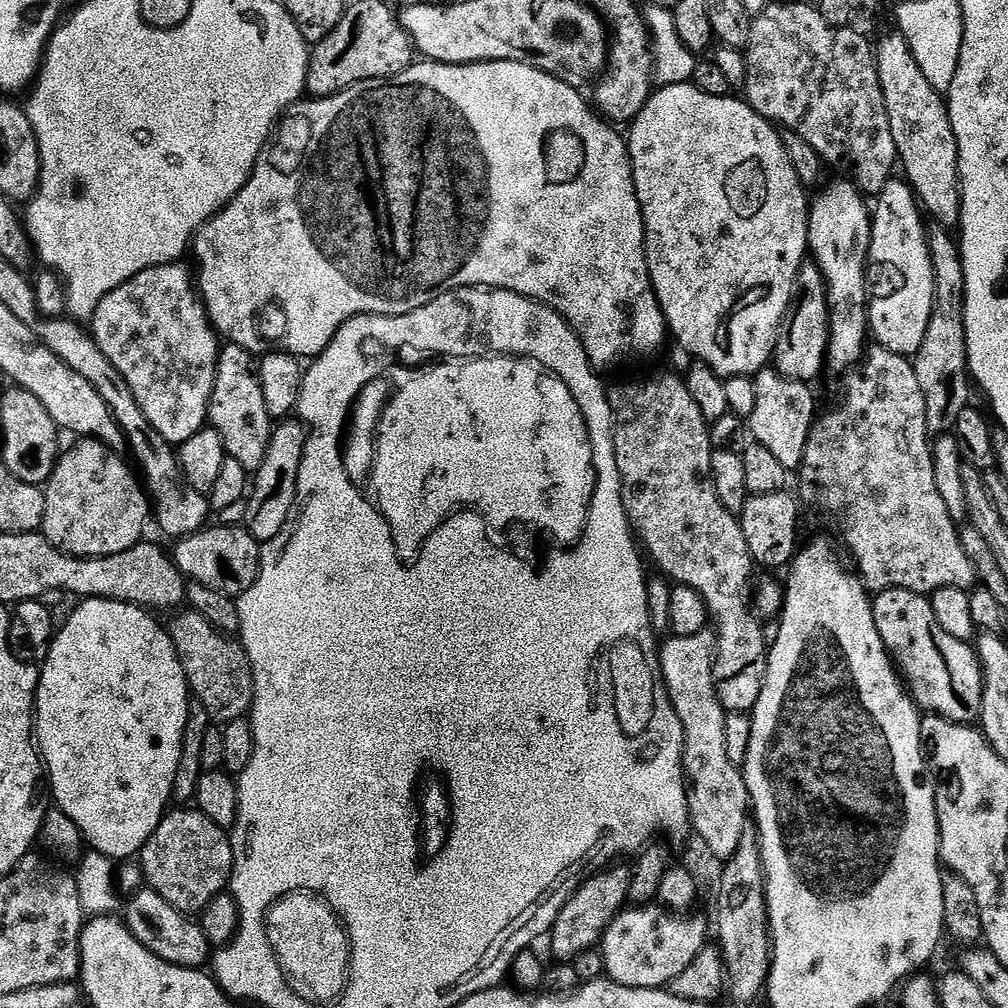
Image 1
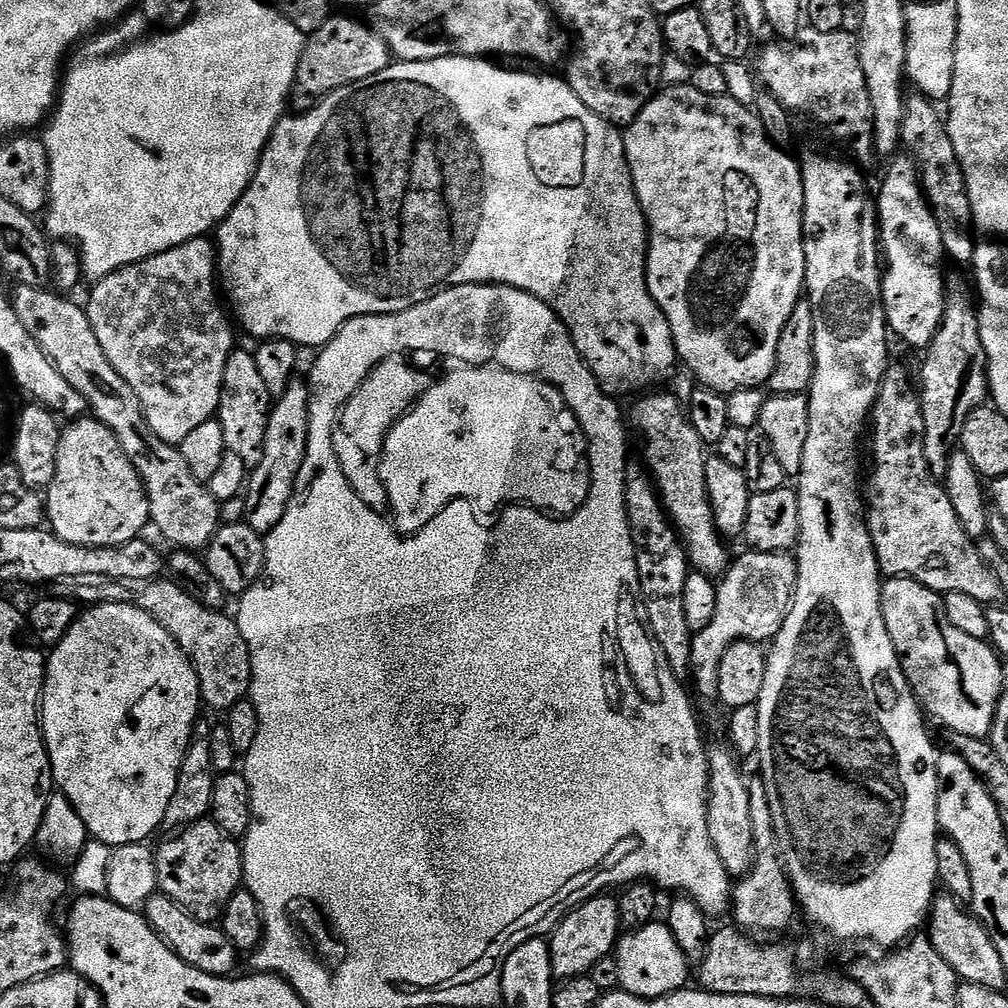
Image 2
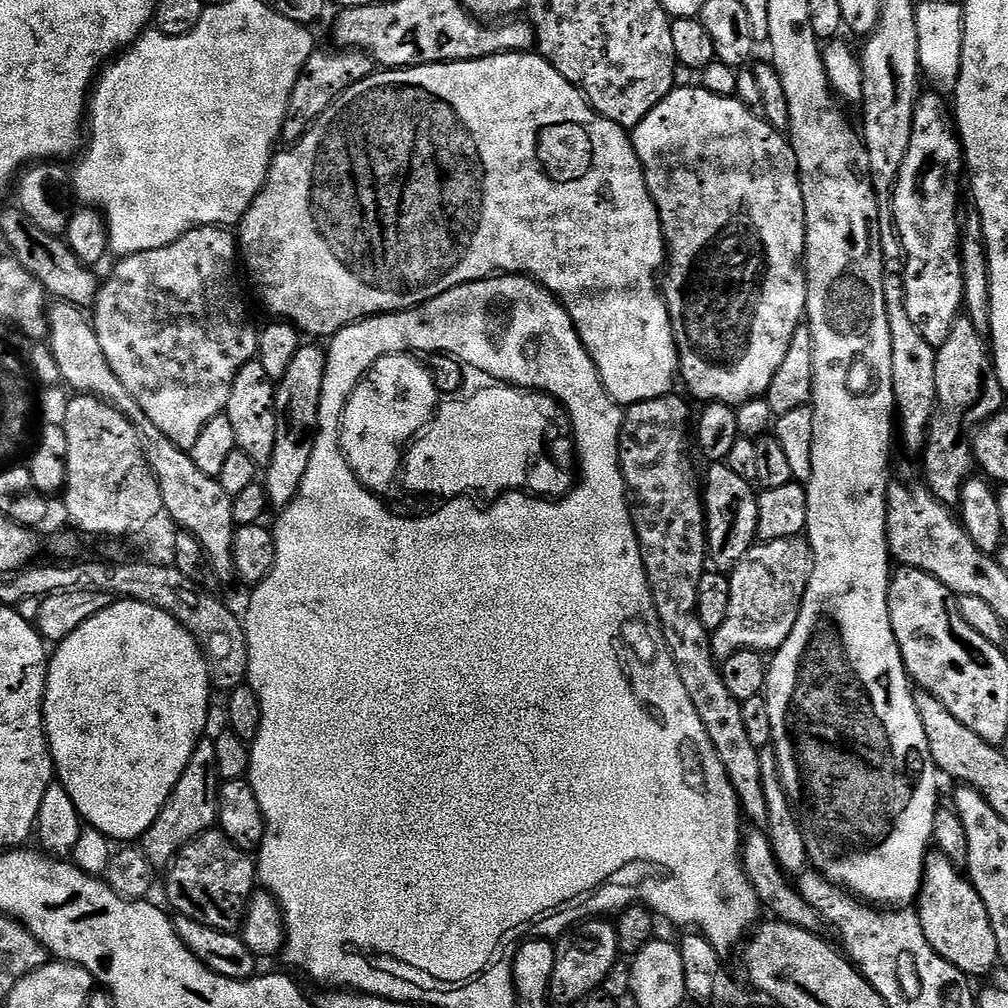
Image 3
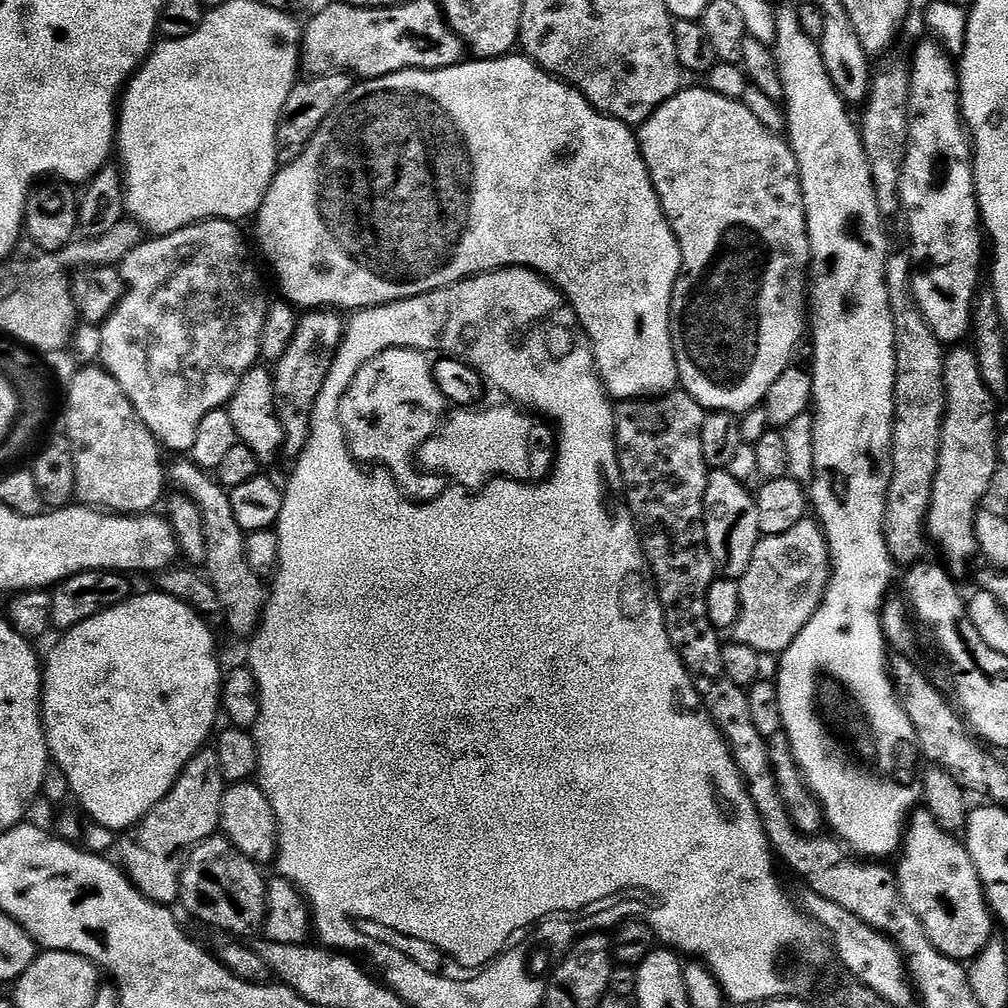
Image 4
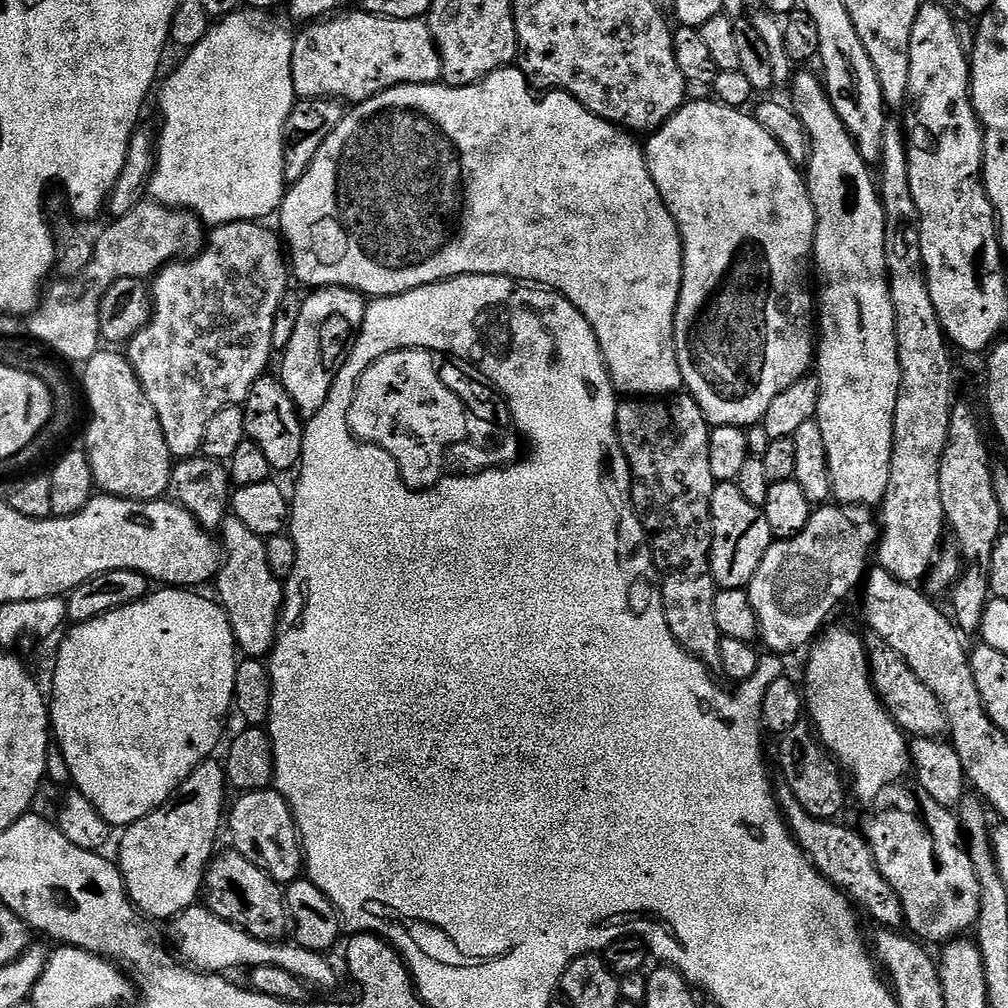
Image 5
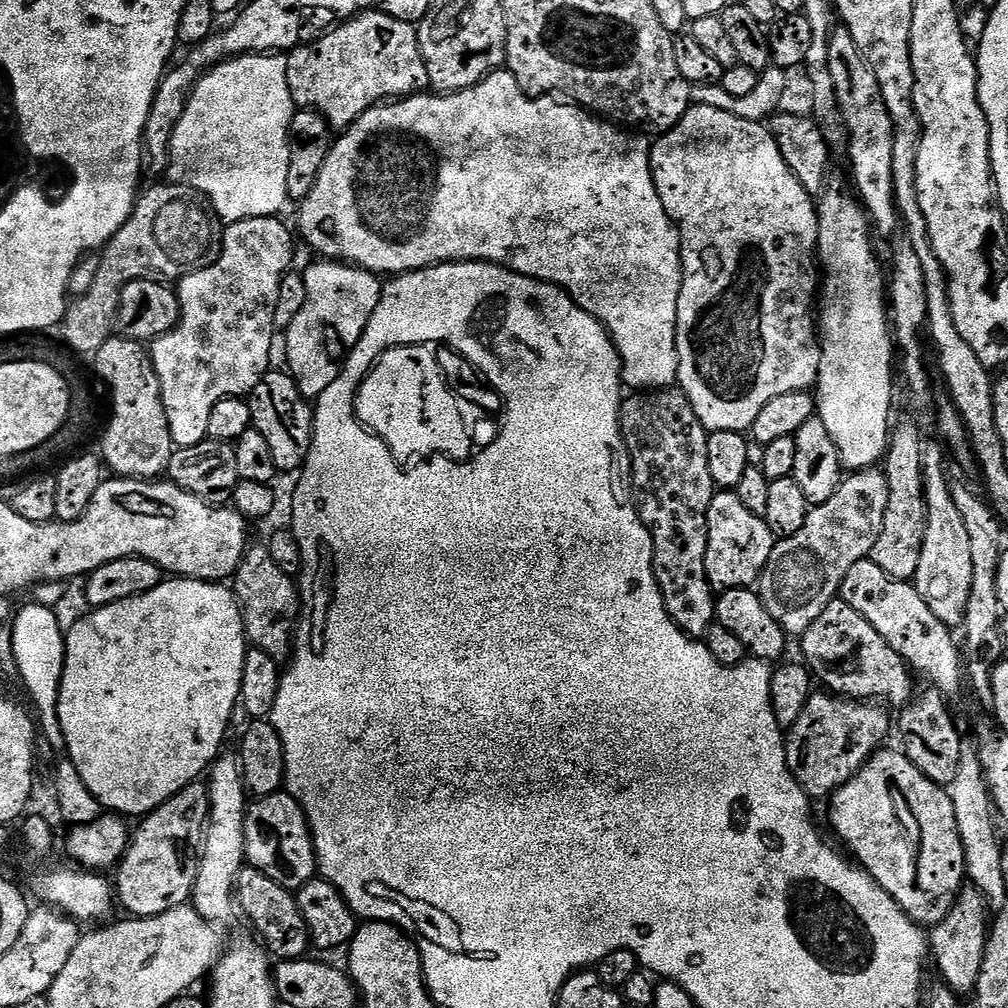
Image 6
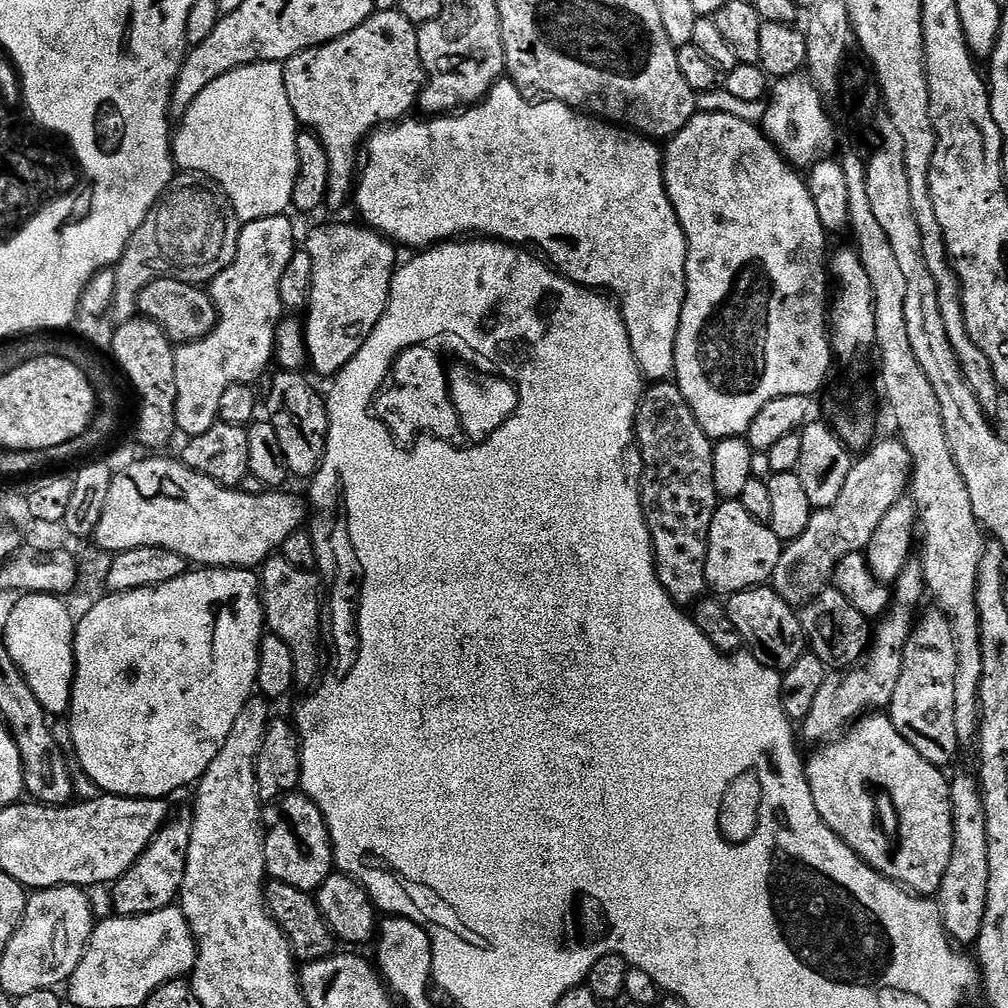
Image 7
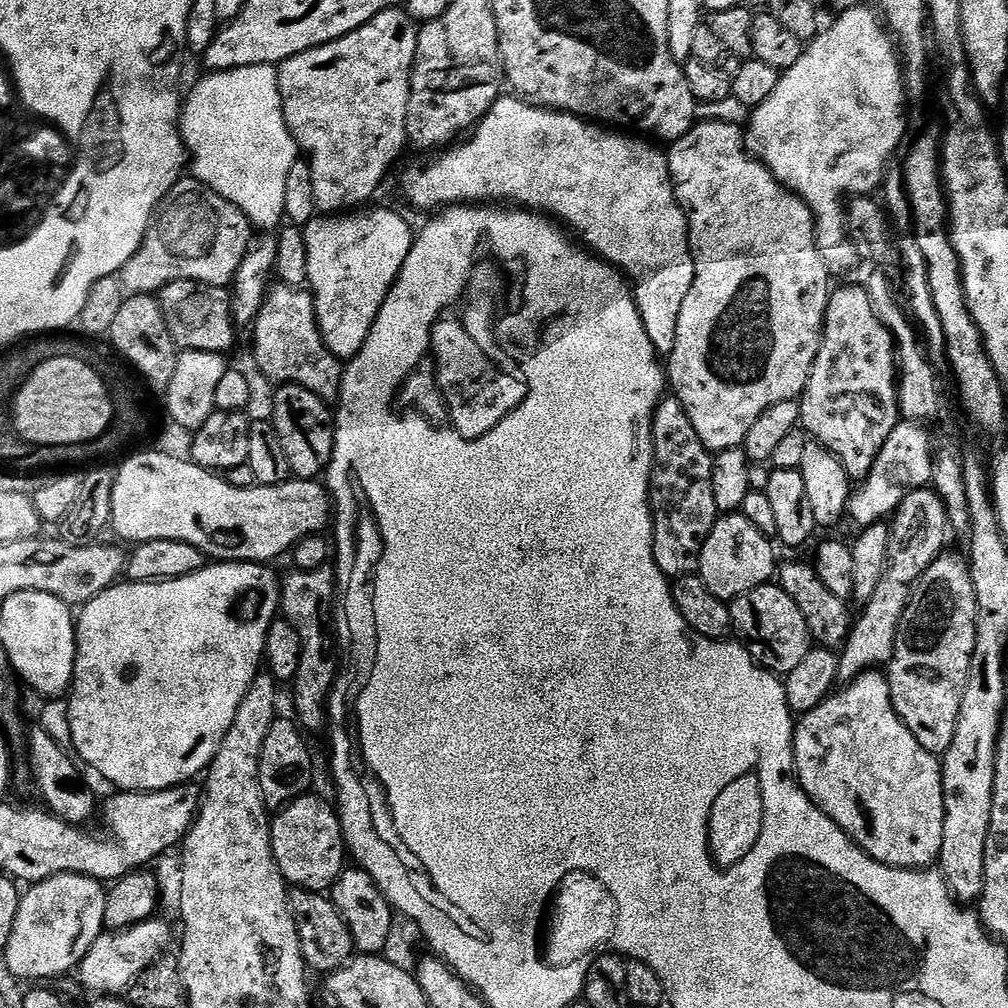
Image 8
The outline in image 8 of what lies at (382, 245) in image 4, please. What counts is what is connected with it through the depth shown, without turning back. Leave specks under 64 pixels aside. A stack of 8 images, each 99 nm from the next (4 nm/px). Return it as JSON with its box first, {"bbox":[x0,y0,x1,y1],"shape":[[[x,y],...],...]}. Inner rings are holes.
{"bbox":[404,94,696,354],"shape":[[[504,94],[471,129],[467,139],[441,151],[433,164],[405,170],[404,196],[414,207],[431,210],[477,202],[511,202],[521,209],[547,214],[565,229],[576,231],[579,243],[587,251],[619,268],[630,281],[650,342],[654,342],[657,353],[667,354],[674,350],[678,314],[682,314],[682,302],[686,302],[686,294],[694,286],[696,271],[692,245],[688,243],[688,217],[676,203],[668,157],[655,147],[659,148],[647,139],[617,134],[579,116],[535,108],[527,100]]]}

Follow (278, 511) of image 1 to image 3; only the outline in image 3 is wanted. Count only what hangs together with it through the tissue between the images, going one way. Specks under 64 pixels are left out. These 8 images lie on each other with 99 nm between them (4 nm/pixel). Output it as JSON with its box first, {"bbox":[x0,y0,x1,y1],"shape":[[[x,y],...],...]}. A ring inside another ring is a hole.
{"bbox":[232,346,328,527],"shape":[[[302,346],[298,354],[294,354],[294,362],[290,362],[290,370],[276,384],[276,433],[274,434],[274,454],[266,466],[264,488],[261,483],[251,484],[233,497],[232,513],[237,527],[259,523],[264,517],[268,500],[283,510],[292,503],[298,494],[302,482],[306,478],[306,466],[310,466],[310,450],[312,439],[316,436],[318,422],[318,406],[322,398],[322,378],[326,370],[328,357],[325,349]]]}

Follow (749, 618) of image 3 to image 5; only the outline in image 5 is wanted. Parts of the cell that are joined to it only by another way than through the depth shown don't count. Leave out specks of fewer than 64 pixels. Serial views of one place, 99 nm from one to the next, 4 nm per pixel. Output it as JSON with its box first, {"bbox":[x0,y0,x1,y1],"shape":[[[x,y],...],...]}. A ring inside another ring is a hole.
{"bbox":[746,507,877,653],"shape":[[[817,507],[808,525],[797,536],[773,542],[746,589],[758,621],[759,639],[764,639],[768,647],[765,649],[773,653],[803,649],[825,627],[823,624],[828,615],[851,594],[852,587],[855,584],[857,587],[866,574],[864,559],[870,556],[877,543],[877,525],[868,520],[855,524],[844,513],[847,511],[843,507],[828,507]]]}

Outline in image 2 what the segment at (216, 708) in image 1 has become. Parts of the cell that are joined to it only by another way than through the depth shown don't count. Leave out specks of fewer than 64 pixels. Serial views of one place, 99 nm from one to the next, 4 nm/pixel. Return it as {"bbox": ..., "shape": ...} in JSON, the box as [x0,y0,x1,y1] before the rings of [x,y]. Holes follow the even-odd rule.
{"bbox":[50,574,252,714],"shape":[[[102,574],[83,576],[73,580],[61,580],[50,588],[53,597],[71,600],[80,606],[97,604],[133,604],[138,610],[146,610],[178,642],[178,646],[192,663],[194,674],[200,683],[200,698],[205,705],[217,708],[220,714],[245,699],[252,691],[252,667],[246,638],[231,615],[202,606],[185,588],[176,585],[171,578],[155,580],[119,580]]]}

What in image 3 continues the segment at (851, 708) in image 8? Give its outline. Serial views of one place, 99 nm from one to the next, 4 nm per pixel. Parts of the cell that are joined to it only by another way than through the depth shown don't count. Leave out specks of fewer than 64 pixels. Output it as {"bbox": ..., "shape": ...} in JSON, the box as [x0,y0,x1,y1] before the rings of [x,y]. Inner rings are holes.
{"bbox":[918,854,1001,978],"shape":[[[932,854],[924,862],[924,882],[918,897],[918,911],[930,946],[934,946],[946,962],[958,966],[958,970],[965,972],[969,978],[984,976],[995,964],[1001,963],[998,938],[994,938],[988,907],[976,885],[945,856]]]}

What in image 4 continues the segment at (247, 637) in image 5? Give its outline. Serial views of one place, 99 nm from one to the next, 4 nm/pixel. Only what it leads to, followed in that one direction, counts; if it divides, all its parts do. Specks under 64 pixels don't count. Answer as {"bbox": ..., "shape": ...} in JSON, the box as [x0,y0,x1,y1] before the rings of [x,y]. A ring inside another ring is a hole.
{"bbox":[170,458,266,638],"shape":[[[180,458],[170,468],[170,484],[185,496],[191,496],[193,502],[202,510],[206,526],[206,546],[208,547],[207,575],[212,581],[214,590],[220,599],[220,612],[228,623],[228,628],[236,636],[251,638],[255,636],[260,621],[264,618],[266,603],[266,584],[261,576],[254,574],[250,562],[246,558],[248,545],[246,533],[239,528],[234,518],[229,489],[221,486],[219,479],[212,480],[205,469],[192,463],[191,459]]]}

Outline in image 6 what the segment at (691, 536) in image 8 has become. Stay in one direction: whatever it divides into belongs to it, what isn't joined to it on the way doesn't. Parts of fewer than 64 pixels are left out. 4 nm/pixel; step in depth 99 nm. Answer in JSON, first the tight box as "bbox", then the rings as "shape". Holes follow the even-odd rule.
{"bbox":[620,387,718,638],"shape":[[[671,387],[661,388],[659,390],[640,390],[635,394],[628,394],[623,397],[620,405],[620,433],[624,439],[626,450],[632,456],[632,499],[636,502],[636,513],[642,518],[646,530],[652,539],[652,565],[658,586],[662,590],[662,602],[670,614],[670,618],[682,631],[693,638],[707,637],[708,628],[716,620],[716,598],[711,582],[708,581],[706,574],[706,546],[708,545],[708,511],[710,502],[716,495],[718,489],[714,478],[710,478],[710,462],[706,462],[706,446],[710,435],[708,429],[702,426],[698,414],[694,414],[694,406],[688,401],[687,396],[679,390],[673,390]]]}

